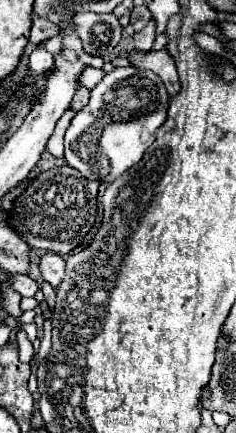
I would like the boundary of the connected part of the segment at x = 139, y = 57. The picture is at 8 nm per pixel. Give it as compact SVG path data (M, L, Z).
M160 49L160 51L150 51L150 53L132 51L130 61L132 61L132 65L134 65L134 67L154 71L154 73L162 79L162 83L166 85L166 89L168 89L170 97L178 95L178 91L180 91L178 71L176 71L174 59L166 53L166 49Z

